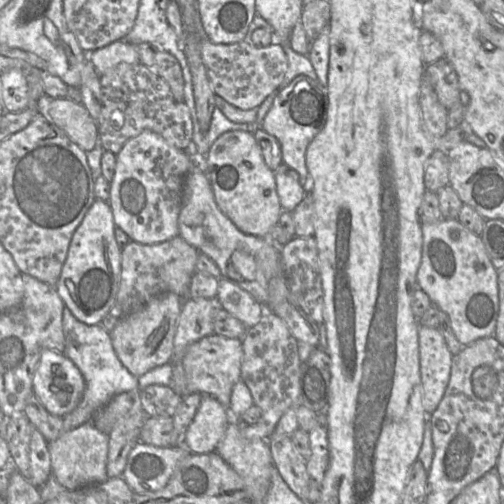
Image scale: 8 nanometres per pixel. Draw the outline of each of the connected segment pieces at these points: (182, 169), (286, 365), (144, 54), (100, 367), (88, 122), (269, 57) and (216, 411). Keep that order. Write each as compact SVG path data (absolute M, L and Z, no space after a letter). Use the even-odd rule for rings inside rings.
M144 130L130 138L116 154L116 168L110 182L111 207L115 225L122 229L131 241L141 244L156 244L172 239L179 234L178 217L183 202L184 181L193 161L185 150L170 145L160 134Z
M266 311L255 326L247 328L241 343L243 355L240 378L248 387L254 405L261 409L258 422L241 424L241 434L247 439L267 440L276 430L281 416L299 404L302 361L298 352L298 340L280 317L272 311Z
M148 42L134 44L139 61L169 85L174 98L178 101L184 99L184 80L182 70L177 59L169 52Z
M65 304L62 327L65 337L64 354L77 366L85 380L85 389L78 406L72 412L64 415L64 432L92 421L97 411L118 394L138 392L138 389L154 384L169 386L172 377L170 363L157 366L140 377L134 376L117 357L109 332L99 324L88 325L79 321Z
M42 95L38 102L38 111L42 107L49 120L64 131L83 151L91 151L99 145L97 124L82 103L67 97L51 99Z
M205 36L201 40L200 51L215 94L243 110L258 108L280 86L288 68L286 54L278 43L266 47L254 46L248 40L223 44L214 43Z
M202 393L200 405L185 431L182 444L195 454L215 452L230 420L229 408L222 406L213 396Z

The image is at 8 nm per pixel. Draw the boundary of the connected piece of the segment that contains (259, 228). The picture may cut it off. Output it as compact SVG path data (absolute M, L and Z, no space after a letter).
M231 130L221 134L207 155L207 175L220 211L243 233L265 237L278 224L283 211L276 190L274 171L266 165L250 132Z

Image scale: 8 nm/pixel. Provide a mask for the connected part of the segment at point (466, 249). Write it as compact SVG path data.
M457 219L421 223L423 236L418 288L449 317L452 331L462 346L493 336L498 316L497 271L489 260L481 238Z

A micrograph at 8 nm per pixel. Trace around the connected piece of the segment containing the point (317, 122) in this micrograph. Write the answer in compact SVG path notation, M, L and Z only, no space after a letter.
M298 75L276 95L261 124L261 128L279 142L283 163L298 173L306 192L312 192L313 188L313 179L306 166L306 149L325 124L327 105L328 97L317 83L306 75Z

